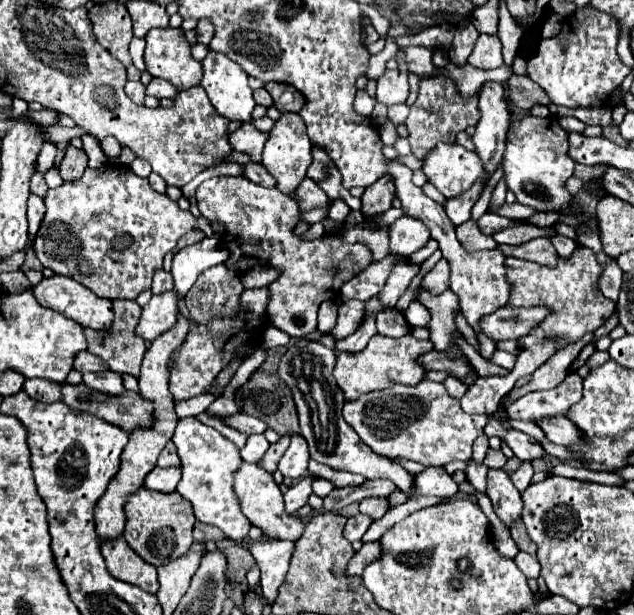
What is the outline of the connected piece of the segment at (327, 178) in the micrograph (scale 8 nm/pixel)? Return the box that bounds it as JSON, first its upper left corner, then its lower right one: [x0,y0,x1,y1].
[308,147,362,211]

